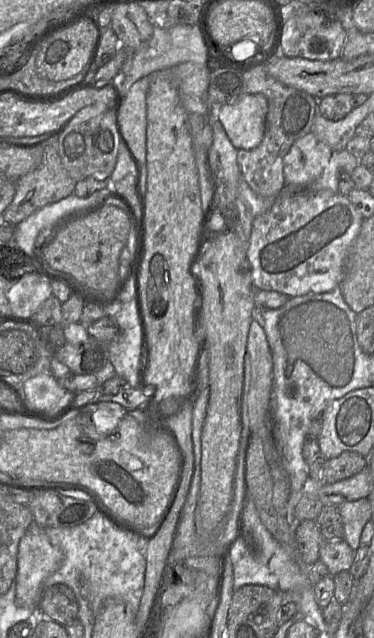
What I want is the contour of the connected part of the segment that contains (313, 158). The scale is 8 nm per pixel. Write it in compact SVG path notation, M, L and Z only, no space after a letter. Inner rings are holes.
M313 132L296 140L283 159L285 184L307 186L316 181L327 166L333 150Z

